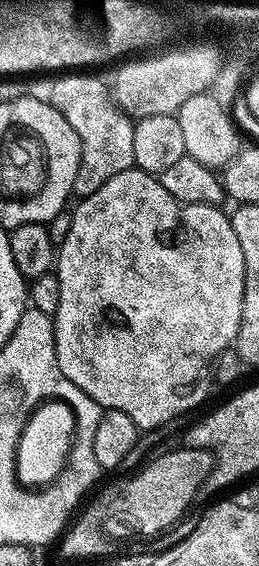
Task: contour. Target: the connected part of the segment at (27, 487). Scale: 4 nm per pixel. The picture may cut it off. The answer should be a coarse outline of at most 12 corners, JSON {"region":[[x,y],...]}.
{"region":[[38,401],[40,435],[20,435],[20,489],[43,495],[68,470],[79,416]]}

